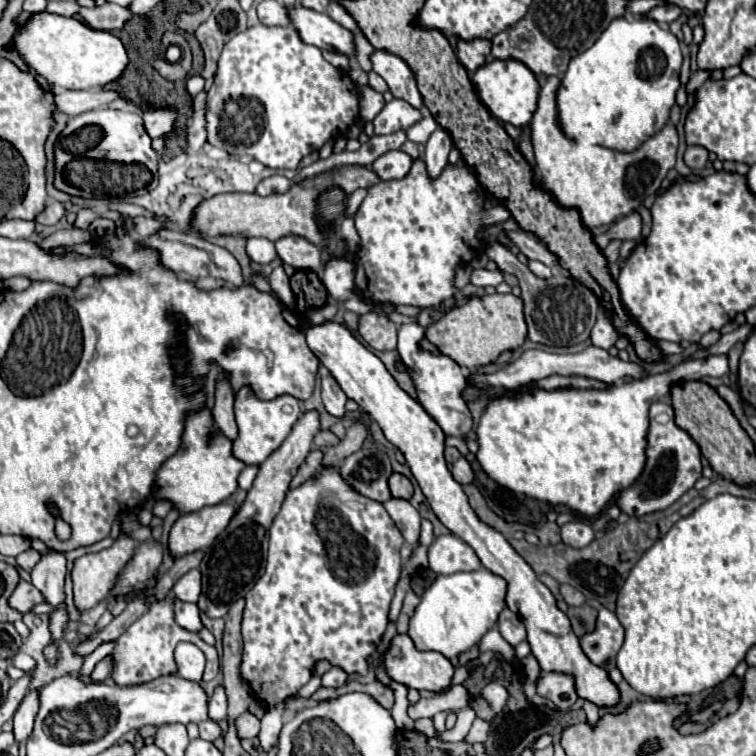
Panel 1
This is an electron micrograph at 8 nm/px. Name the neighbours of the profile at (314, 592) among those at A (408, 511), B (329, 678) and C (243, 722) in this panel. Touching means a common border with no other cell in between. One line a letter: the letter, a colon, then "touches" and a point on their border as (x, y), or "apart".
A: touches (395, 523)
B: touches (342, 669)
C: touches (260, 728)

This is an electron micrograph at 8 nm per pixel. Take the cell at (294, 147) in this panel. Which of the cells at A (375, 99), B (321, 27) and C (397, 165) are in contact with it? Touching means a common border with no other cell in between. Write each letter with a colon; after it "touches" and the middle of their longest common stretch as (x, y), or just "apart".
A: touches (358, 104)
B: touches (304, 41)
C: apart

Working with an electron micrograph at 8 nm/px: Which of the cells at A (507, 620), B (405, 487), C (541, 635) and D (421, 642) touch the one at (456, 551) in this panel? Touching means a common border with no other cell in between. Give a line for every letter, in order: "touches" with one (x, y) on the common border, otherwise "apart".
A: apart
B: apart
C: touches (469, 545)
D: touches (459, 571)

